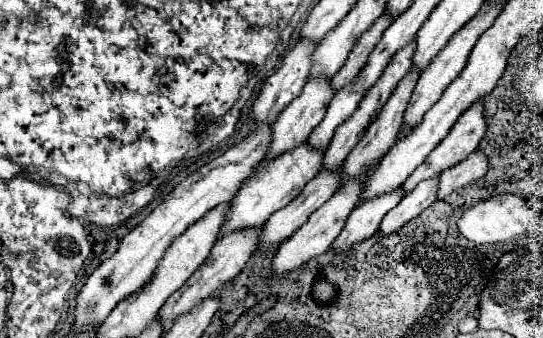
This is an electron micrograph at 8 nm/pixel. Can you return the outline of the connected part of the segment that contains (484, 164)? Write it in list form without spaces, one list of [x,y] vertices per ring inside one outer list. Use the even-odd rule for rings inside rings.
[[[473,151],[473,155],[469,155],[469,159],[463,159],[461,163],[457,163],[441,173],[437,199],[443,199],[451,191],[455,191],[463,185],[469,185],[471,181],[481,179],[487,173],[487,169],[489,169],[489,159],[485,157],[485,153]]]

